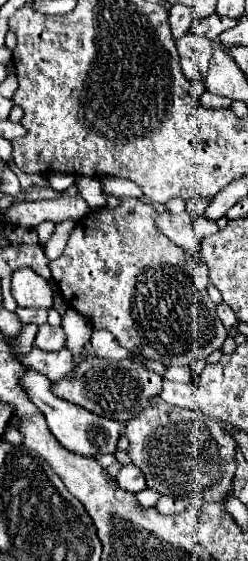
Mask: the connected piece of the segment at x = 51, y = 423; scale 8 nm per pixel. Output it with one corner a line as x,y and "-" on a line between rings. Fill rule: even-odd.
26,370
24,378
22,378
24,390
30,394
30,400
44,412
48,428
56,436
56,440
66,450
76,452
80,456
96,458
96,456
102,456
102,454
114,454
114,450
118,446
118,440
122,436
122,424
114,422
114,420
108,420
108,418
102,418
102,416
96,416
96,414
90,414
88,410
54,396
52,390
50,390
50,384
52,382
46,376
36,374
34,370

